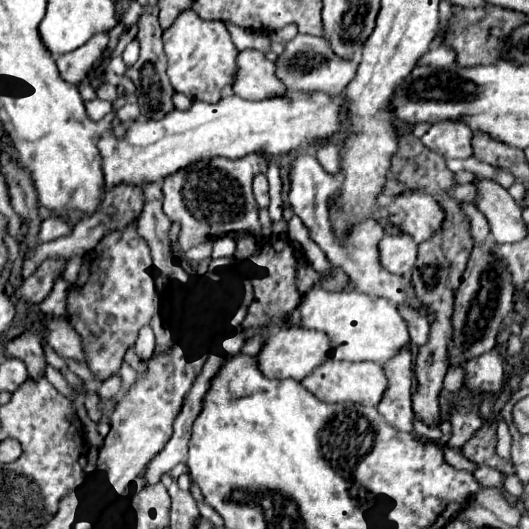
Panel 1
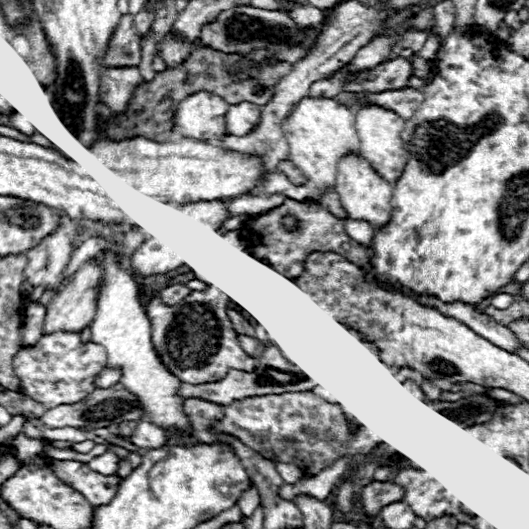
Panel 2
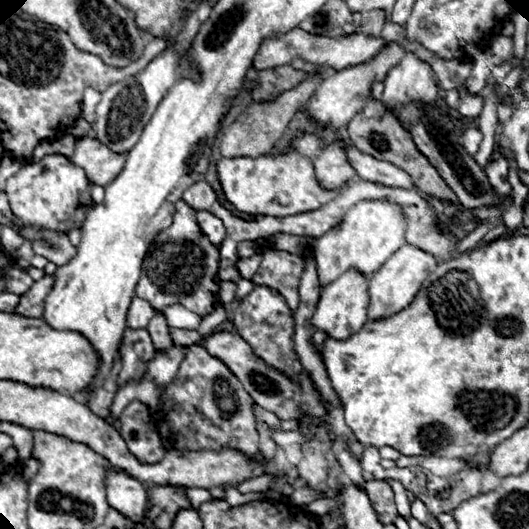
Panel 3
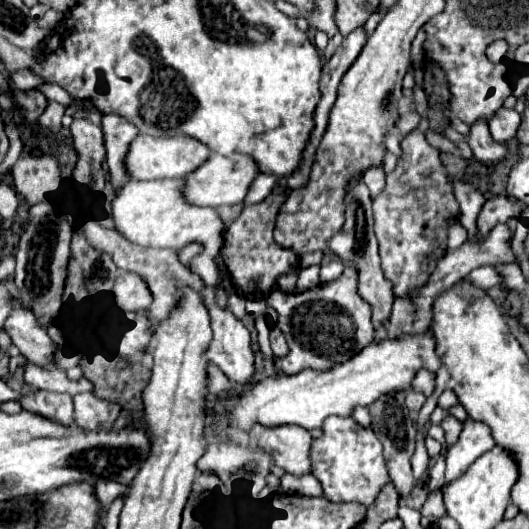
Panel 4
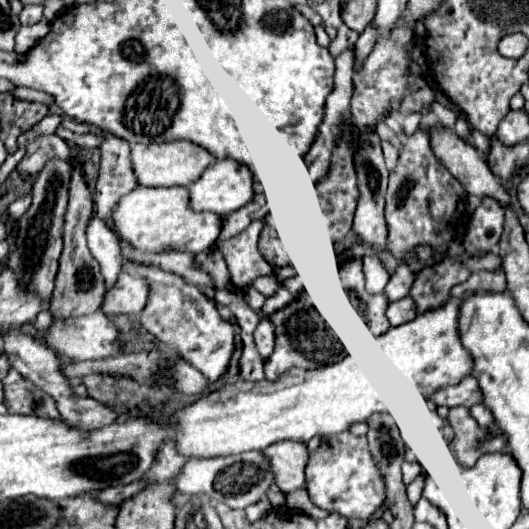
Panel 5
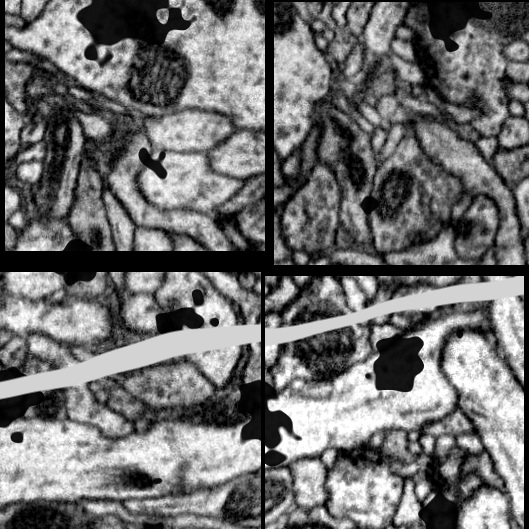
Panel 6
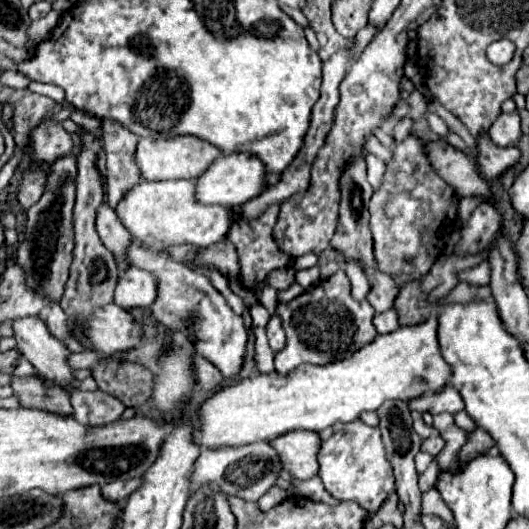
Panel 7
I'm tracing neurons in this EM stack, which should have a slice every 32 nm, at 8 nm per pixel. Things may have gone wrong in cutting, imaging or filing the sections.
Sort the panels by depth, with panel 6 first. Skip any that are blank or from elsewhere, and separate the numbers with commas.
6, 3, 5, 7, 1, 4, 2

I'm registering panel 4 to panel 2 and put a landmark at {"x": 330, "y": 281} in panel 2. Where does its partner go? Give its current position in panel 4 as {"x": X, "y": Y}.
{"x": 305, "y": 221}

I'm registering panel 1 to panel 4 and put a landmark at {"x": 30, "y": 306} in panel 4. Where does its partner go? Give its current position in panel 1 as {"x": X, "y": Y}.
{"x": 502, "y": 249}

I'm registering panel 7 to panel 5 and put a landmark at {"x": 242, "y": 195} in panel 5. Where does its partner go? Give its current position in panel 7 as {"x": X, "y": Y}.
{"x": 257, "y": 185}

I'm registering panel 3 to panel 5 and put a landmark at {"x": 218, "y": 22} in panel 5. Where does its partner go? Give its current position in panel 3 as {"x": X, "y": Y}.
{"x": 472, "y": 393}

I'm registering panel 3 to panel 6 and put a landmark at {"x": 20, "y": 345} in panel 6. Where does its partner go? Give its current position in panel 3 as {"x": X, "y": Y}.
{"x": 370, "y": 36}

